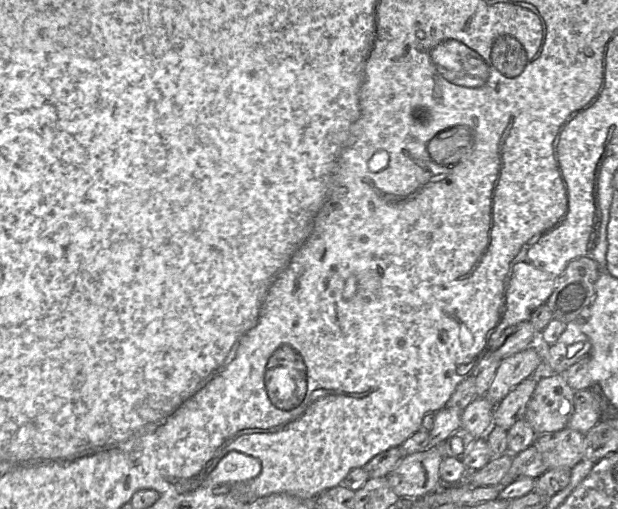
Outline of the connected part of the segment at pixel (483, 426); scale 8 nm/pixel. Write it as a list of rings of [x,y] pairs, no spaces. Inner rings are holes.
[[[485,396],[476,397],[461,414],[461,427],[475,439],[485,437],[493,425],[493,405]]]

